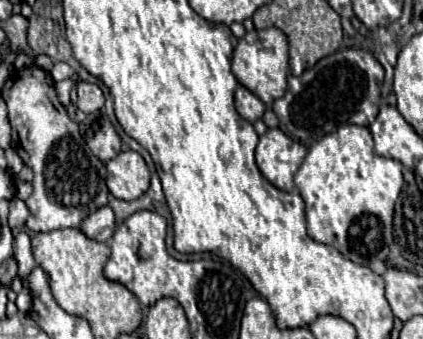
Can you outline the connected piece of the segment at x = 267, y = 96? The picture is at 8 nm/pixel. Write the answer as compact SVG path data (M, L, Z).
M261 29L261 31L249 31L245 37L239 39L239 45L233 51L231 59L231 73L237 77L241 85L245 85L253 95L257 95L267 107L285 95L287 91L287 75L289 75L289 63L287 63L287 35L277 29Z

